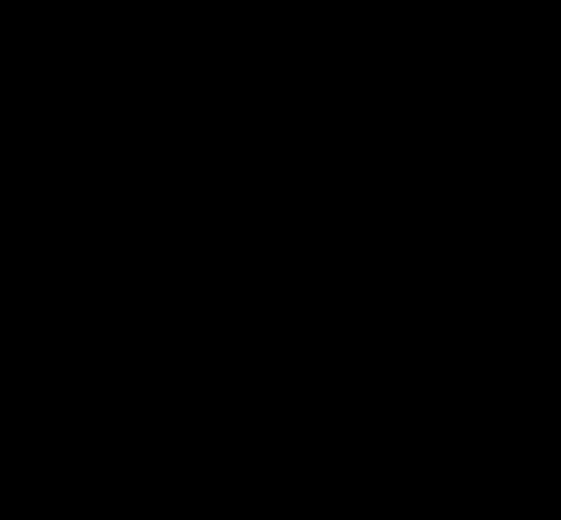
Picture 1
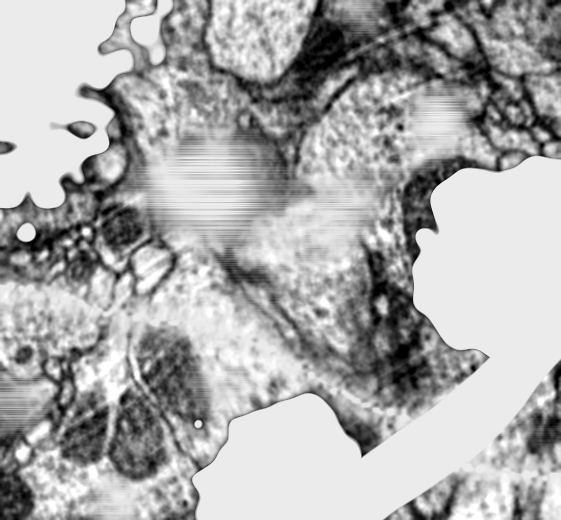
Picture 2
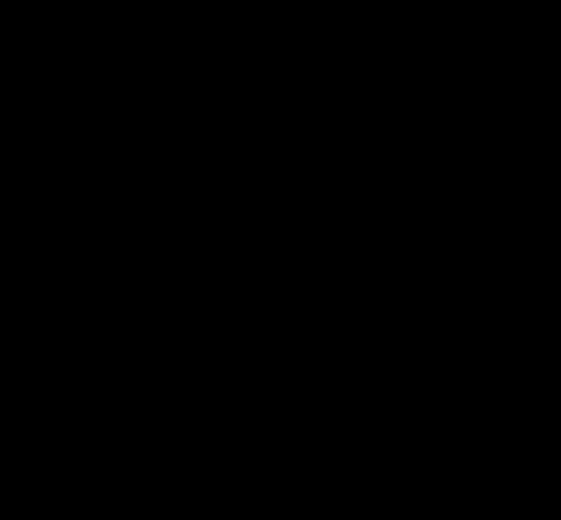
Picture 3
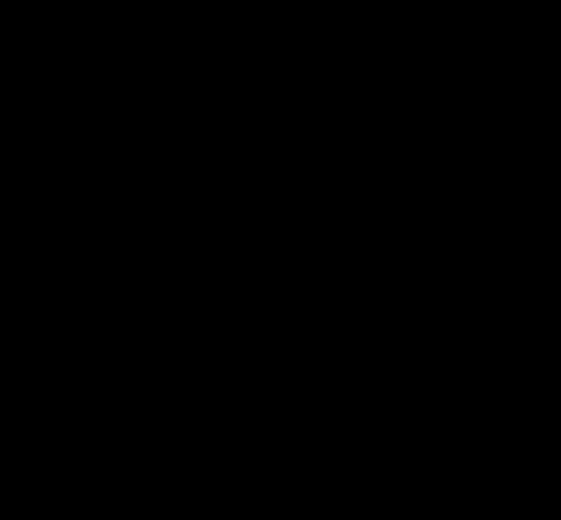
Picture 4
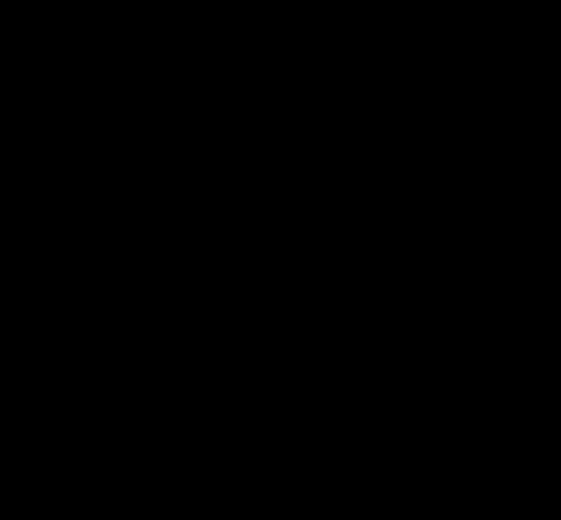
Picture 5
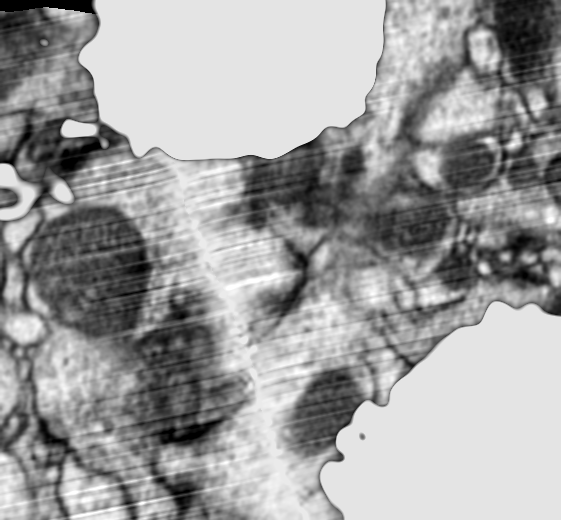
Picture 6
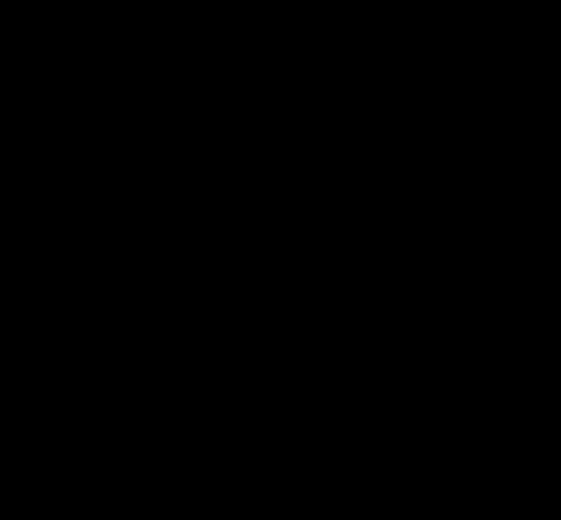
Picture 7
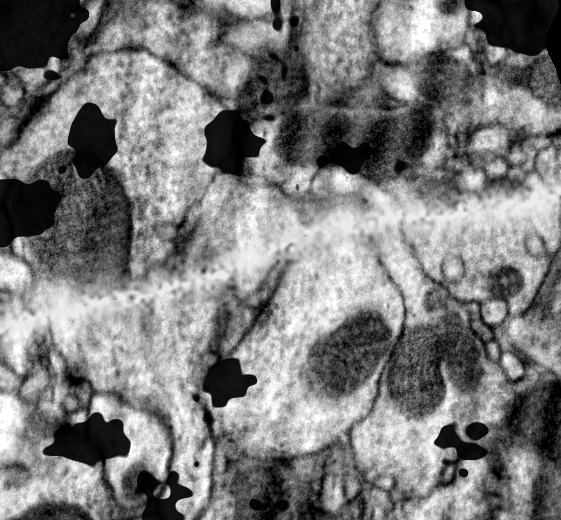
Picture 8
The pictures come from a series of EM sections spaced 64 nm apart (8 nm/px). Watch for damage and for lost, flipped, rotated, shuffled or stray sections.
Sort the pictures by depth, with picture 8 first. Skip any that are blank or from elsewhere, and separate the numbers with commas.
8, 6, 2

